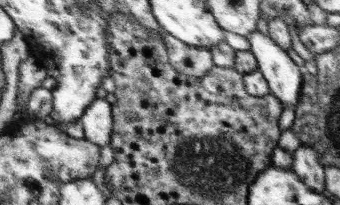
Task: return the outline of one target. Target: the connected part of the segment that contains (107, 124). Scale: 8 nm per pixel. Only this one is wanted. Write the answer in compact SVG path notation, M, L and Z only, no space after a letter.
M96 99L80 119L85 131L85 139L101 148L110 147L114 138L114 117L112 103L106 99Z

